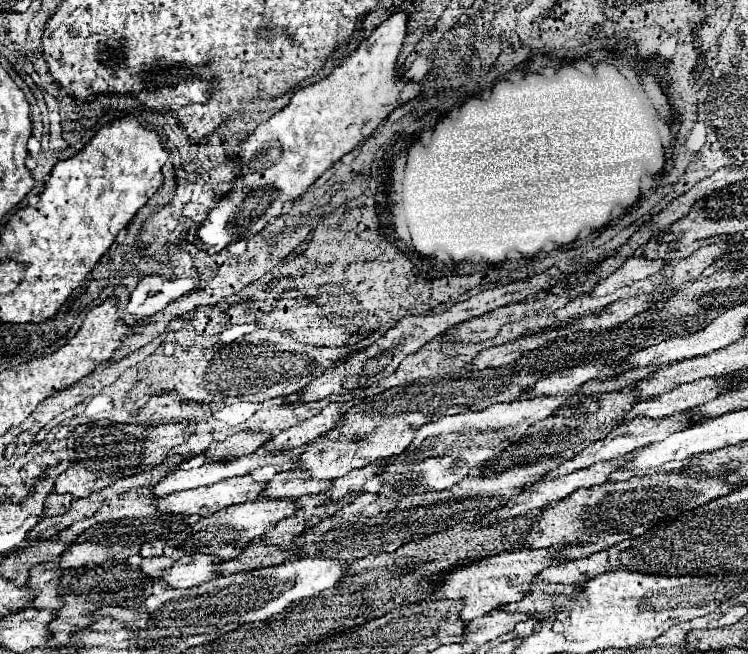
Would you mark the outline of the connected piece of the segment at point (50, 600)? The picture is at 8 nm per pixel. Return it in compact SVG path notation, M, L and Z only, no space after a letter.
M46 562L34 566L30 570L30 578L26 586L34 590L34 602L30 602L30 608L36 610L58 610L62 606L60 592L58 592L58 580L62 576L62 568L56 562Z

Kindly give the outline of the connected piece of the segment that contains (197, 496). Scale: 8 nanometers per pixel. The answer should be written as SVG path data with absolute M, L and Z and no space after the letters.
M234 476L216 484L200 486L194 490L182 490L168 496L162 496L156 502L160 512L184 514L184 516L208 516L226 506L242 504L260 496L264 482L252 482L250 476Z

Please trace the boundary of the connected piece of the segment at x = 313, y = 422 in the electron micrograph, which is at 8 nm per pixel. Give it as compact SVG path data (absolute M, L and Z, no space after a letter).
M328 404L314 418L272 436L268 442L264 442L262 450L290 450L290 448L304 446L306 442L310 442L310 440L322 436L326 430L330 430L338 416L342 416L342 404Z

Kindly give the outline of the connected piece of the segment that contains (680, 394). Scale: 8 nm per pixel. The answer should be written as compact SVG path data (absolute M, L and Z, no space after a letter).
M730 376L702 378L702 380L696 380L690 384L680 384L666 394L632 404L632 408L628 410L626 418L620 420L620 424L630 422L640 416L642 418L664 418L664 416L670 416L676 412L686 412L698 404L704 404L704 402L716 398L718 394L728 390L730 386L732 386Z

